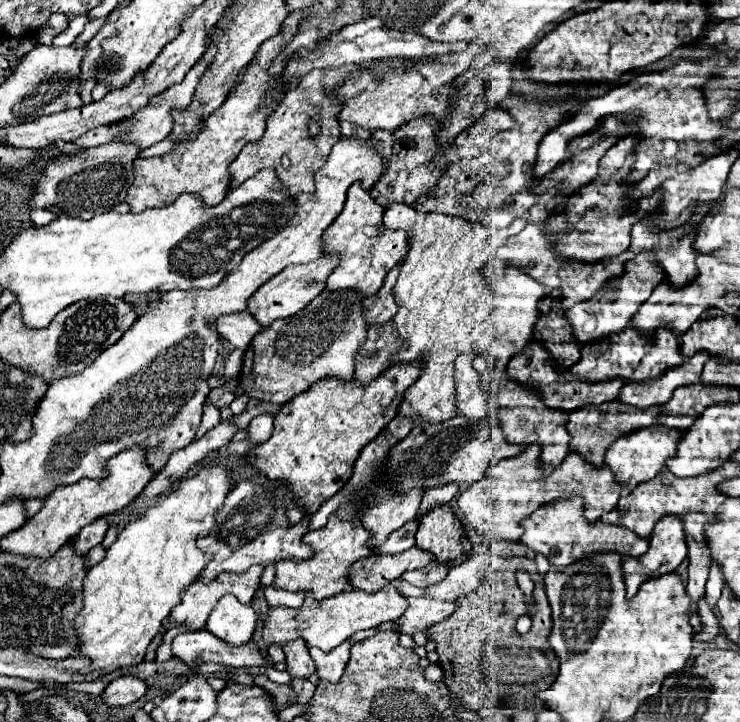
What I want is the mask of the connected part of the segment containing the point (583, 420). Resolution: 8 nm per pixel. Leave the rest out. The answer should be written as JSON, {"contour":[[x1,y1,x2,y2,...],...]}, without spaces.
{"contour":[[588,406,584,410,574,410,572,414,568,414,568,424,566,424,566,430,572,436,568,448,570,448,570,452,580,454,586,462,590,462,594,466,602,466,604,454,616,438,620,438,622,434,630,434,634,430,646,428,646,426,654,426,658,416,660,416,658,406,652,406,650,410,638,410,638,412,626,412,626,414,612,414,612,412,604,414,594,406]]}

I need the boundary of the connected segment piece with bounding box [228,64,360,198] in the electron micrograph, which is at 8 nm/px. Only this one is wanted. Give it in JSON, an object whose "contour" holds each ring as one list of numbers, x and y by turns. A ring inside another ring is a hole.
{"contour":[[358,64,326,68,326,70,312,70,306,74,294,88,290,88,284,98,280,100,278,108,266,120,266,132,256,144,246,144,238,158,228,166,232,188,238,188,244,180,260,172,262,168,274,168,276,176,280,178,282,186,288,190,290,198,300,192,314,190,314,174,326,162,332,146,340,140,340,128,336,122,336,114,340,112,334,96,328,96,328,90,340,86,352,70,360,70],[326,92,326,94,324,94],[308,122,320,122,320,134,316,138,308,138],[282,156,288,156,290,168,282,168]]}

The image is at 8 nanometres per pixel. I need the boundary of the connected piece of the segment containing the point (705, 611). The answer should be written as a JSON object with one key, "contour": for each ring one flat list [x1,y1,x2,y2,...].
{"contour":[[700,600,700,620,704,624,704,630,694,634,694,640,698,642,710,642,714,636,720,634,720,626,718,626,718,618,714,616,714,612,710,610,710,606,706,604,706,600]]}

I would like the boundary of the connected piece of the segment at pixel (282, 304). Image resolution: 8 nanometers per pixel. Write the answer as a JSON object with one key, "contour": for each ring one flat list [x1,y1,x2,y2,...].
{"contour":[[336,254,330,256,320,256,318,260,304,264,304,266,288,266,274,278,270,278,266,284,262,284,250,298,248,298,248,312,256,318,260,328,268,328,274,320,278,318,288,318,298,314,308,302,312,302,322,290,324,290,324,280,328,278,330,270,336,266]]}

